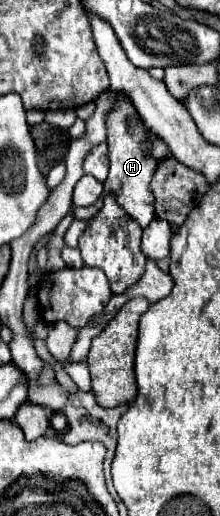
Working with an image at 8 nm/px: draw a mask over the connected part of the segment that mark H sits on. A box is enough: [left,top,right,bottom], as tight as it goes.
[103,94,157,228]

